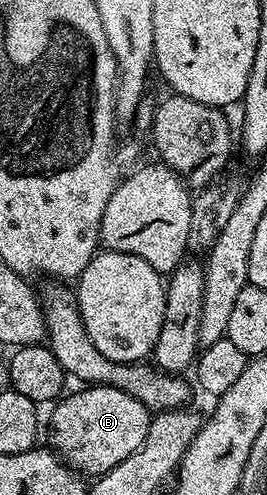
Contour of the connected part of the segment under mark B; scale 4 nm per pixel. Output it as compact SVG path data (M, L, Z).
M111 385L82 387L79 393L67 392L50 413L49 448L79 474L91 473L97 479L112 471L116 463L124 463L137 451L148 435L151 410Z

